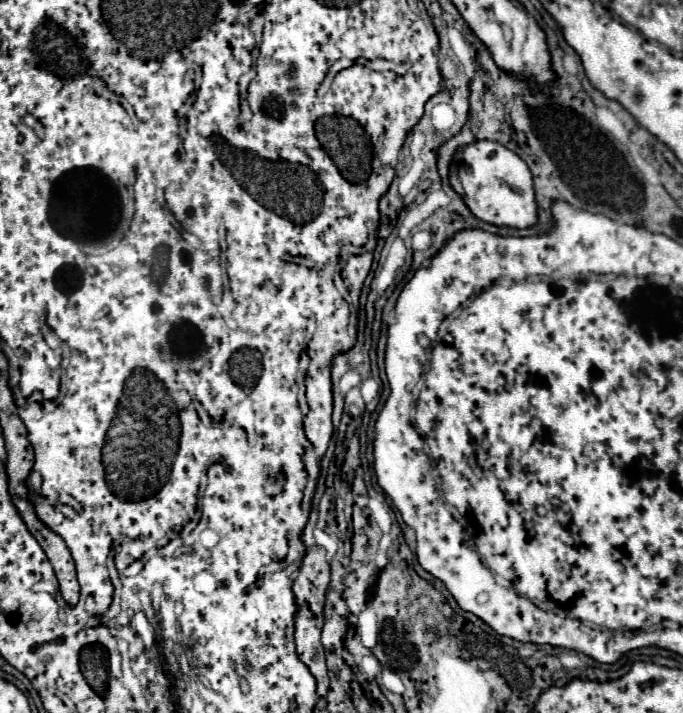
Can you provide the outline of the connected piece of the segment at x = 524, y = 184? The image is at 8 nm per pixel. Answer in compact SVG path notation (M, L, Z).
M474 141L454 153L450 165L450 185L466 207L482 221L508 227L530 227L536 223L536 201L532 173L528 165L510 149L496 141Z

